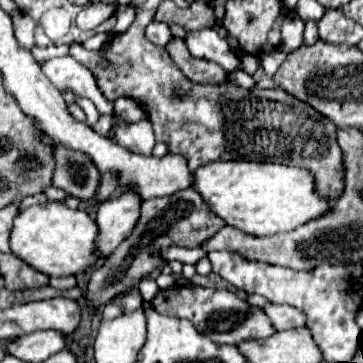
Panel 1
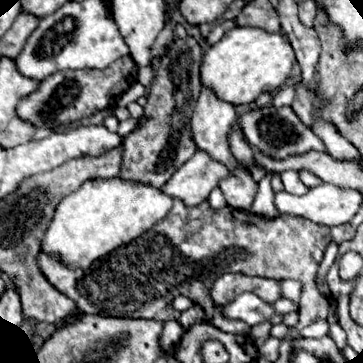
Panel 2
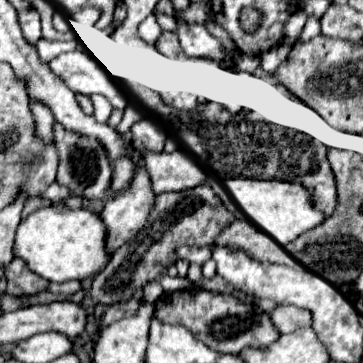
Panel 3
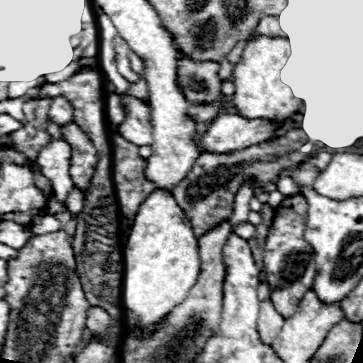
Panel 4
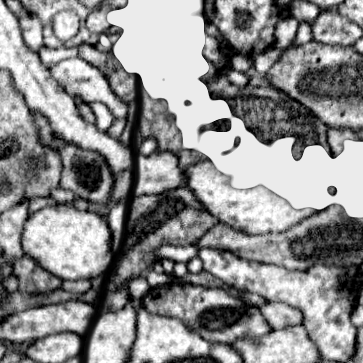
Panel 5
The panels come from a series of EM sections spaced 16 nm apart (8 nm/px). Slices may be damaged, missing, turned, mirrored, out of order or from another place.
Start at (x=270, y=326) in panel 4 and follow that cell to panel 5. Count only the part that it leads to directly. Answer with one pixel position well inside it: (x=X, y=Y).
(x=279, y=316)

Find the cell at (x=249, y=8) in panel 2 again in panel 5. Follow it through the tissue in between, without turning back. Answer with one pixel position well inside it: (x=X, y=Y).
(x=33, y=279)

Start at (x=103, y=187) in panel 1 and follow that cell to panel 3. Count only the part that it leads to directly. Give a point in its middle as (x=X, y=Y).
(x=123, y=173)

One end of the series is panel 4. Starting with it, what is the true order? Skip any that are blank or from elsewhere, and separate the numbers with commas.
4, 1, 5, 3, 2

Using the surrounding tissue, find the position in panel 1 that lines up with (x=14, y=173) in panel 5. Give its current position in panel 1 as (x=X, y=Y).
(x=6, y=171)

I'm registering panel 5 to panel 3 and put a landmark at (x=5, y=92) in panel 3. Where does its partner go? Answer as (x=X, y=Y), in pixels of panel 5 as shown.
(x=5, y=100)

